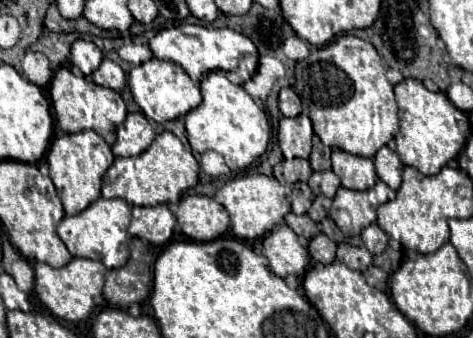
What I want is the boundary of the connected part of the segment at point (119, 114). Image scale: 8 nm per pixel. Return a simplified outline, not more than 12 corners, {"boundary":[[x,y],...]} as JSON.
{"boundary":[[68,66],[50,98],[62,132],[98,132],[110,146],[126,120],[118,92]]}

